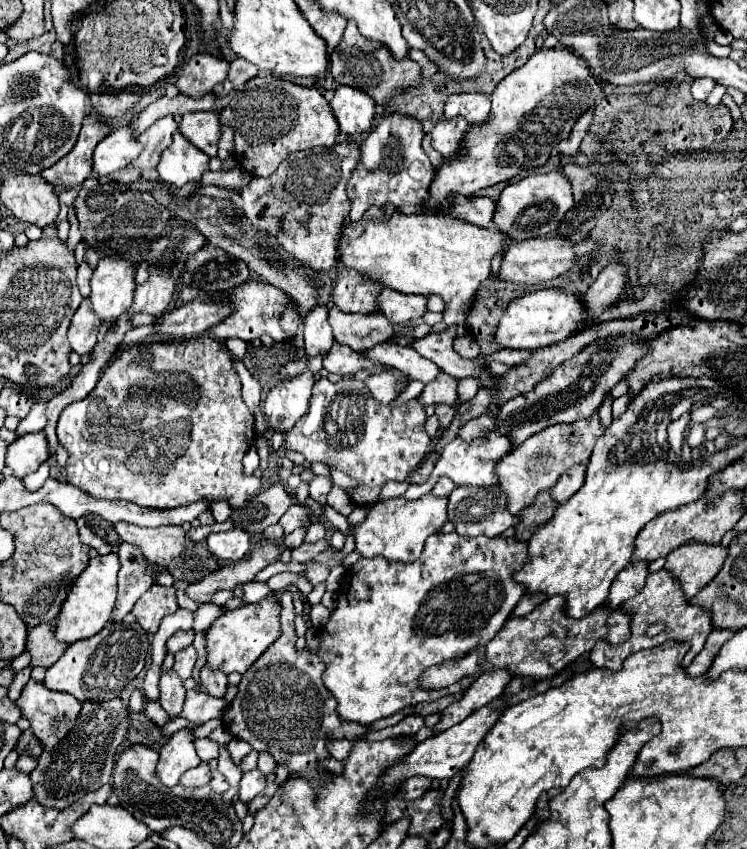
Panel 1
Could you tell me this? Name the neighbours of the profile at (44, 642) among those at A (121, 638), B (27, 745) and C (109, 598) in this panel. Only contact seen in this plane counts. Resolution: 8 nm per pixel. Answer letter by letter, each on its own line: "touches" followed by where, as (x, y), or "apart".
A: touches (60, 656)
B: apart
C: touches (56, 637)

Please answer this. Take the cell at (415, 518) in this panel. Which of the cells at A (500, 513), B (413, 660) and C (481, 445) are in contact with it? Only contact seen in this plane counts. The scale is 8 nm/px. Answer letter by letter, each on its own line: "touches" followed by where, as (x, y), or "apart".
A: touches (447, 507)
B: touches (401, 560)
C: touches (416, 498)

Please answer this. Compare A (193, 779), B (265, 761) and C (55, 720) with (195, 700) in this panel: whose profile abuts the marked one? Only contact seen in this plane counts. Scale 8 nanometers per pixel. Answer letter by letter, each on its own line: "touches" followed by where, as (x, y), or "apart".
A: apart
B: apart
C: apart

